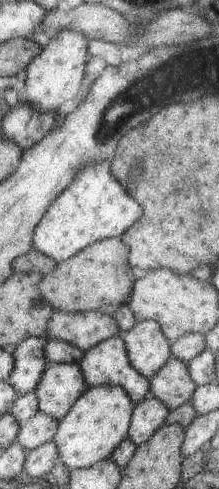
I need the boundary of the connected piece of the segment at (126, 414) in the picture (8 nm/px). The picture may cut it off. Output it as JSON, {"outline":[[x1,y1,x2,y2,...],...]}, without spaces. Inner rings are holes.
{"outline":[[116,385,88,387,66,416,59,420,56,434,53,436,60,462,72,470,92,466,110,457,123,469,137,449,137,446,127,438,134,407,135,404,122,387]]}

